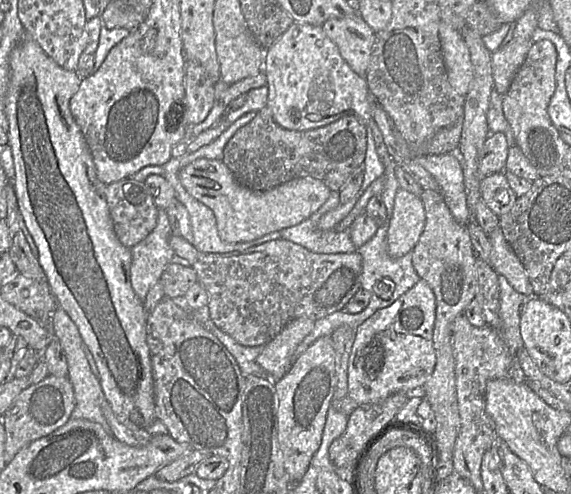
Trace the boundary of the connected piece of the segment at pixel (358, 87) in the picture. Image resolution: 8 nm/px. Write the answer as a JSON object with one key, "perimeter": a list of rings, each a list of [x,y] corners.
{"perimeter":[[[294,22],[277,41],[264,52],[263,73],[268,87],[267,107],[274,121],[288,130],[306,131],[330,124],[347,115],[354,115],[366,124],[372,119],[375,104],[363,76],[354,72],[343,59],[337,45],[321,26]]]}

